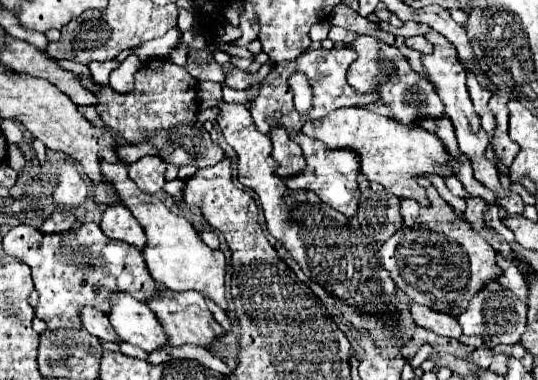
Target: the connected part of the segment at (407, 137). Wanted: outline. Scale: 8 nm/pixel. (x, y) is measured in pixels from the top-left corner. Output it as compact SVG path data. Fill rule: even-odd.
M352 106L352 108L338 108L330 112L322 120L306 122L302 132L310 138L324 142L330 150L350 148L360 156L360 172L366 180L382 184L398 198L412 198L416 202L430 204L426 198L426 190L414 182L414 176L424 174L438 174L448 176L454 174L452 166L448 164L448 152L444 144L422 126L406 126L396 122L394 118L374 114L366 108Z

